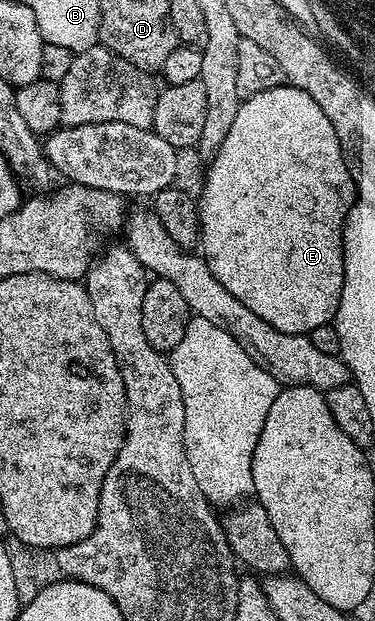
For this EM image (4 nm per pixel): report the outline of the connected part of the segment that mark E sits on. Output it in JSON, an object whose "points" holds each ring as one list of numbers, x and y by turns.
{"points":[[291,85,276,86,267,92,259,92,255,96,244,99,235,112,235,124,231,124,231,132,227,132,227,140,219,148,219,152,208,163,209,171,205,174,205,187,199,193,199,213,201,216,201,237,199,239,199,250,206,264,211,268,215,280,235,296,255,316,267,320,275,328,283,332,308,332,328,326,336,319,337,305,341,299,341,289,345,279,345,261,343,260,343,228,349,215,349,210,358,197,357,188,353,180,353,171,345,160,345,152,339,144,339,136,335,136,335,128,331,128,331,120,323,113,323,108,307,96,299,88]]}

